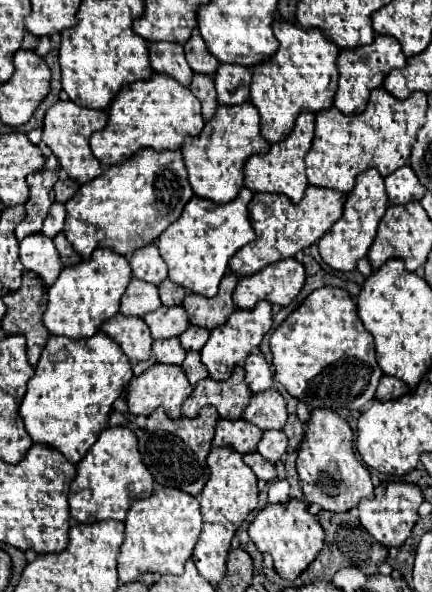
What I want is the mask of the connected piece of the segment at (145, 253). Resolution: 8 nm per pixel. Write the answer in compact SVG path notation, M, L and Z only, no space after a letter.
M148 245L146 249L138 249L128 257L128 263L132 267L132 277L152 283L152 285L160 285L166 279L166 263L158 253L156 245Z

